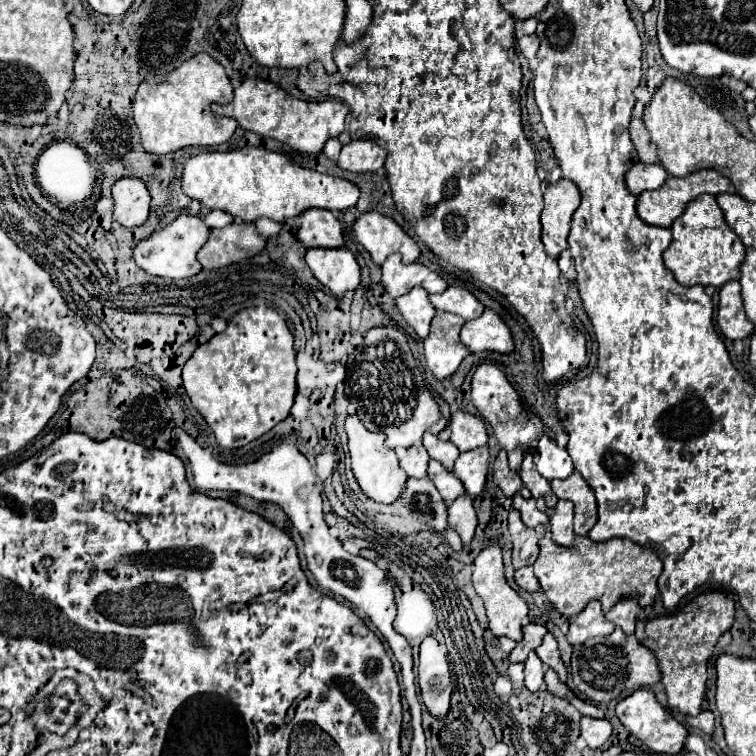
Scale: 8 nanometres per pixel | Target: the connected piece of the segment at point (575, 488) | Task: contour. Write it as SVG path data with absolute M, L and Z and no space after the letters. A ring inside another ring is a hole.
M574 471L568 479L552 481L552 491L558 499L568 499L574 503L574 533L586 535L596 523L598 515L594 491L584 481L584 477L578 471Z

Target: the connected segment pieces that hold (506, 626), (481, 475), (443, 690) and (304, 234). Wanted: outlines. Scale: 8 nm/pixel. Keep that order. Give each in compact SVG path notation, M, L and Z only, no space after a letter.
M490 545L480 551L480 555L474 559L474 575L472 583L476 593L482 597L486 615L490 621L490 631L496 637L510 637L514 641L522 639L522 619L528 615L528 605L524 599L506 583L504 577L504 565L502 565L502 549L498 545Z
M478 447L466 453L460 453L454 463L454 475L464 483L466 493L470 497L478 497L484 489L484 481L488 475L488 447Z
M426 637L420 645L418 685L428 711L436 717L444 717L450 709L452 679L440 643L434 637Z
M308 209L298 215L298 241L310 247L342 247L342 225L340 221L326 209Z

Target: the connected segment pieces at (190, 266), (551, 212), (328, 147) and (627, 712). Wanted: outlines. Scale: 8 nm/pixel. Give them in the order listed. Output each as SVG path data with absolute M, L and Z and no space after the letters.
M180 215L170 225L166 225L160 231L154 231L150 237L138 241L134 245L134 261L138 267L142 267L150 275L160 275L168 279L182 279L196 275L202 265L196 261L196 253L208 239L208 227L200 217L194 215Z
M560 179L556 185L548 185L544 191L542 219L542 243L550 257L558 257L566 247L570 231L570 219L580 205L580 191L570 179Z
M337 138L329 139L325 144L322 153L332 161L337 162L341 148L342 144Z
M638 689L626 699L622 699L616 705L616 717L624 725L626 731L630 731L634 737L638 737L652 753L664 753L664 755L676 755L684 747L684 739L688 735L688 729L680 725L654 697L648 689Z

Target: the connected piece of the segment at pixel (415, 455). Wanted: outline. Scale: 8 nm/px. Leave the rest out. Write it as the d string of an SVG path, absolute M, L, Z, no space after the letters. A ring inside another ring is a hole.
M418 441L418 443L414 443L414 445L406 451L406 455L400 459L400 467L406 471L408 477L418 477L418 479L420 479L420 477L426 477L428 461L430 461L430 457L428 457L424 445Z

